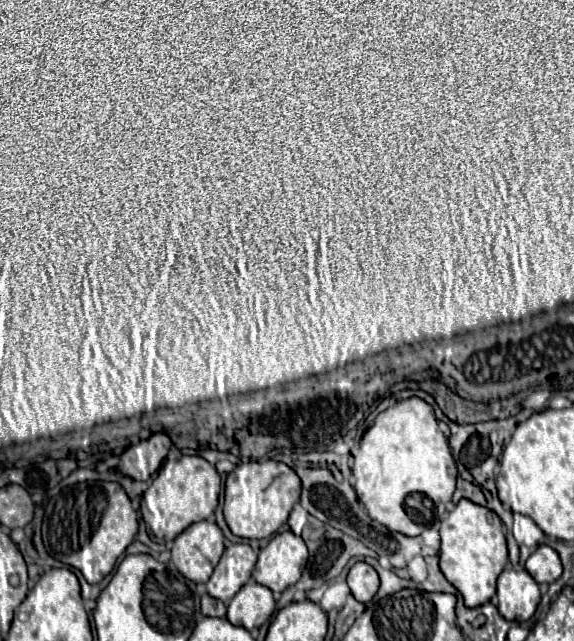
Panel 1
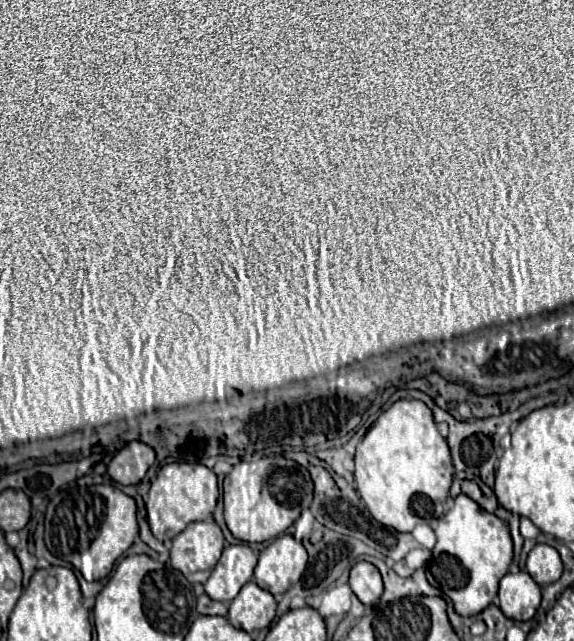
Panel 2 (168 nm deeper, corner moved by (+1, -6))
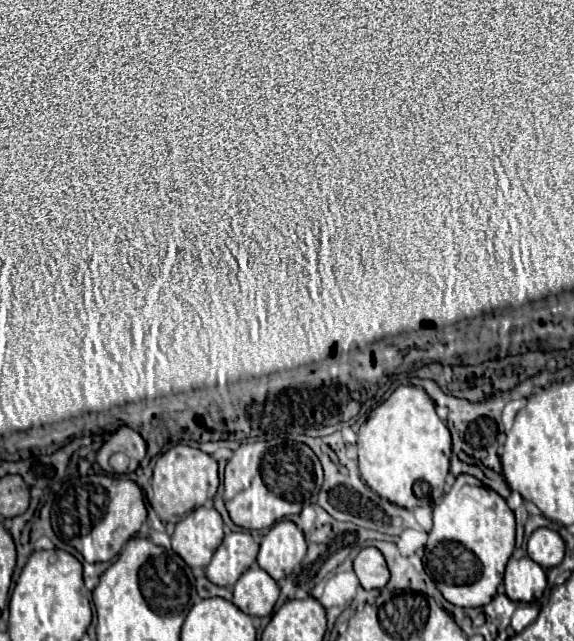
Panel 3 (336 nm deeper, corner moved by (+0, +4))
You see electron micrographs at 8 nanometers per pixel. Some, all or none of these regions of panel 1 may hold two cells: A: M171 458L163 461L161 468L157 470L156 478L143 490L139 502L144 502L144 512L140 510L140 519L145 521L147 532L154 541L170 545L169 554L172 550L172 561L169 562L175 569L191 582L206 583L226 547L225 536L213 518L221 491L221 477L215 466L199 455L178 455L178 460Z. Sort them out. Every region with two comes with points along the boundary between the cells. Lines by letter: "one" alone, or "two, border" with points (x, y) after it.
A: two, border (212, 518), (209, 517), (190, 523), (169, 544)

